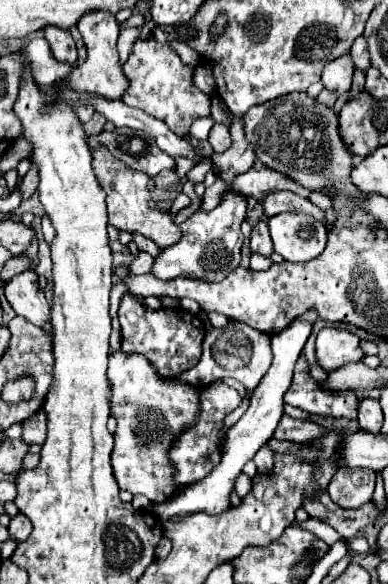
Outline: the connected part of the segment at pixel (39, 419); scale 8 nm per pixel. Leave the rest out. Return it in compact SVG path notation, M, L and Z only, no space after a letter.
M40 409L40 411L36 411L34 415L32 415L32 419L26 419L24 423L24 433L22 433L22 439L30 445L30 443L36 443L36 445L44 445L44 441L46 441L46 413L44 413L44 409Z

